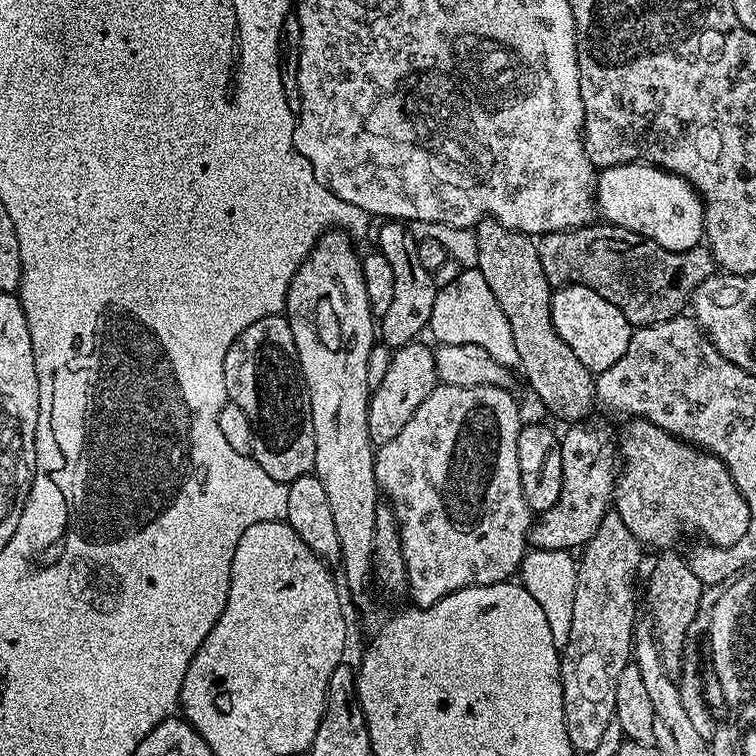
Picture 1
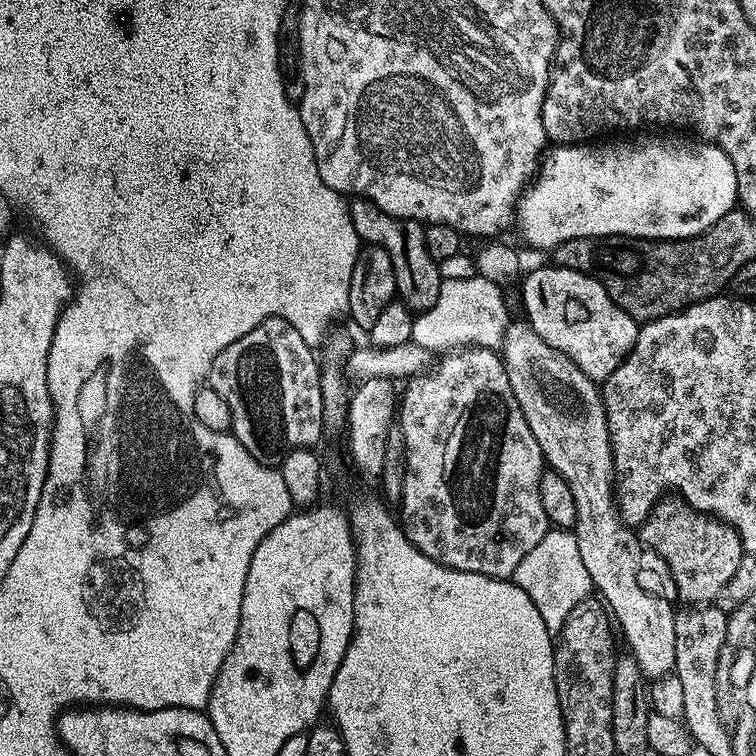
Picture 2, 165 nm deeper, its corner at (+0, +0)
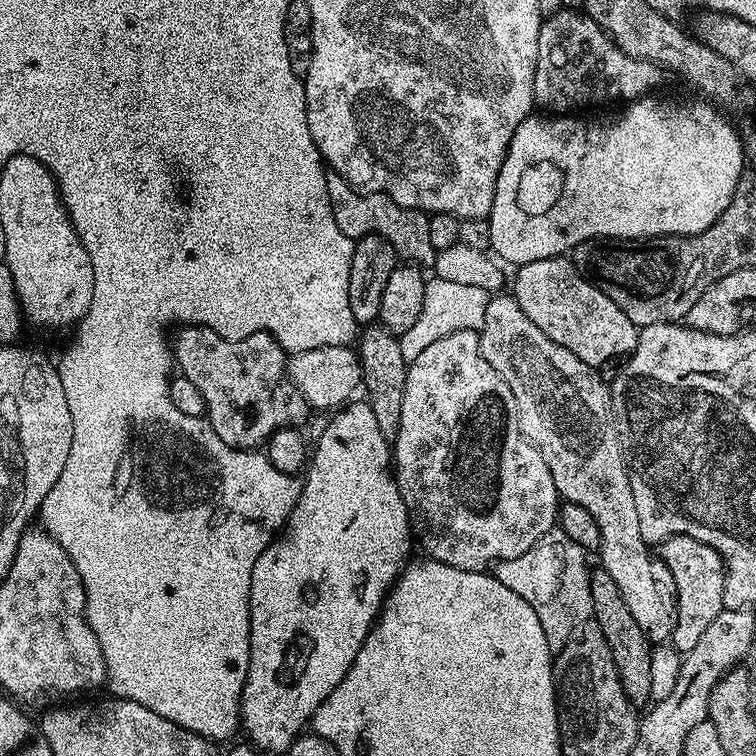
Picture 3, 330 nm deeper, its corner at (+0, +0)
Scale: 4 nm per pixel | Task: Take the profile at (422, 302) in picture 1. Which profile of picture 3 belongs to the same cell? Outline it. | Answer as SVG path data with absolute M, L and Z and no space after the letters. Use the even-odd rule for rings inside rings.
M325 171L326 189L329 191L330 206L333 208L334 222L352 241L361 236L381 236L394 246L397 257L401 261L415 264L421 269L428 270L433 267L437 251L429 237L429 213L420 212L416 208L398 206L394 198L381 192L360 192L352 188L338 173Z

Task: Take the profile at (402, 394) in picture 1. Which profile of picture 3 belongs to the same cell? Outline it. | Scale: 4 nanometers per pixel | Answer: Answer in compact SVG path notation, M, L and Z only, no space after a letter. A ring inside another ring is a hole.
M367 402L349 403L347 406L341 407L338 414L324 429L320 432L320 437L317 438L316 444L314 440L314 447L310 452L310 459L306 465L306 475L302 480L302 487L300 490L300 497L294 506L294 510L288 516L288 522L284 525L282 531L277 535L275 540L270 541L266 546L266 550L262 550L262 554L258 558L258 562L254 562L254 574L250 578L250 662L246 670L246 682L242 690L242 698L240 699L240 722L242 725L242 732L245 732L247 739L250 741L253 748L260 749L261 753L268 754L268 752L280 752L280 754L287 753L288 748L292 745L296 737L305 731L306 725L311 721L312 715L318 710L318 706L326 697L334 690L334 686L338 686L338 682L342 682L342 678L346 678L346 670L350 670L350 666L354 662L354 658L358 658L358 650L362 650L362 642L366 642L368 632L372 629L373 624L376 623L376 617L380 615L380 610L384 606L384 598L395 584L396 579L399 578L400 573L404 571L406 565L409 563L410 555L408 551L411 550L412 544L414 548L414 537L412 534L412 525L408 523L408 511L402 502L402 494L396 485L396 477L390 471L390 441L388 441L382 434L382 430L378 430L378 421L374 419L374 410Z

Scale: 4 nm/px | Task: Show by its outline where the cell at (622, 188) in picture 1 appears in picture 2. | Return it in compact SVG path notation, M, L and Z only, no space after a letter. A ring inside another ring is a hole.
M648 140L645 144L600 143L604 142L591 146L587 143L556 146L543 157L534 183L518 202L518 228L520 224L526 243L551 250L570 238L587 236L690 240L737 207L734 166L726 153L711 142L675 144L672 140Z

